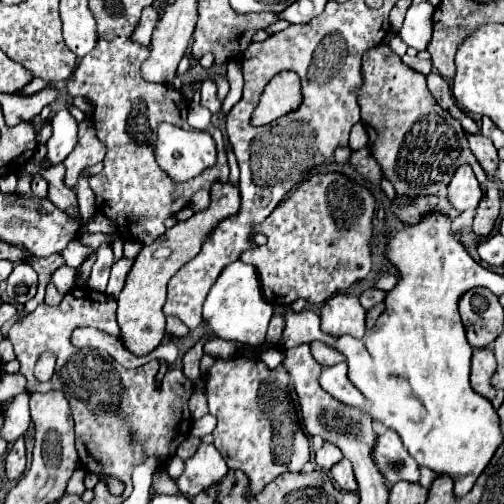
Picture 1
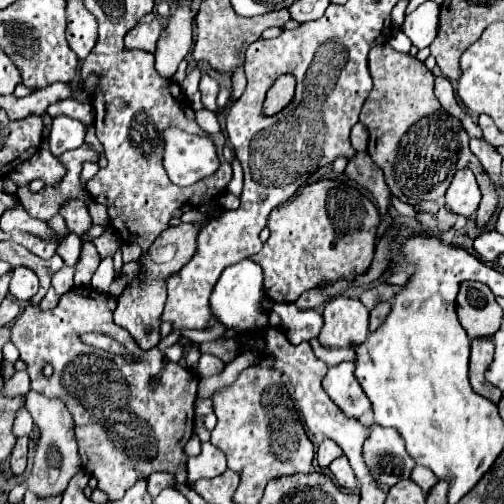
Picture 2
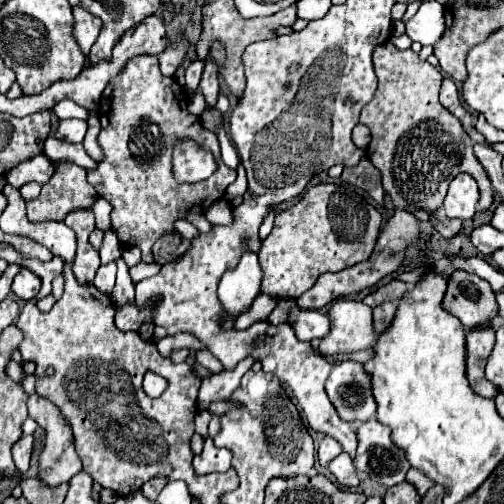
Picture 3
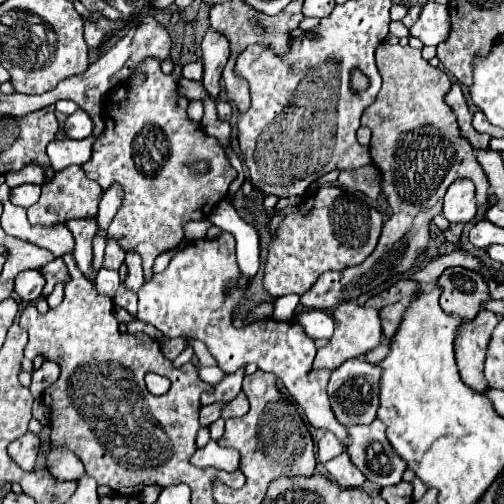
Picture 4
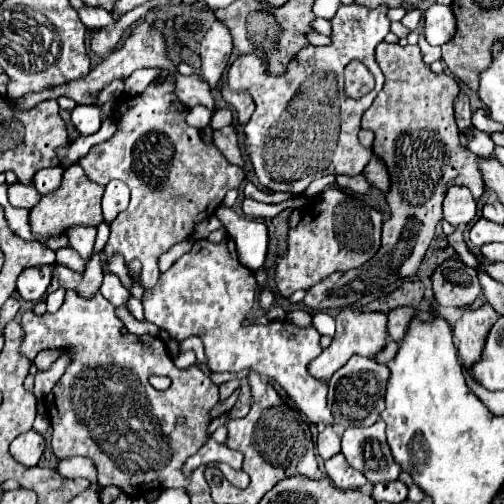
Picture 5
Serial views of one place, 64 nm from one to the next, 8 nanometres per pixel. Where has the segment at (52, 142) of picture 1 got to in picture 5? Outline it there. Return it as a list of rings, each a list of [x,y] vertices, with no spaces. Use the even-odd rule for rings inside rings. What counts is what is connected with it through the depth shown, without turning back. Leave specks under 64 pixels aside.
[[[108,102],[106,106],[98,106],[98,104],[76,106],[72,110],[72,122],[80,130],[82,136],[88,136],[88,134],[94,134],[100,130],[104,114],[112,118],[116,114],[116,102]]]

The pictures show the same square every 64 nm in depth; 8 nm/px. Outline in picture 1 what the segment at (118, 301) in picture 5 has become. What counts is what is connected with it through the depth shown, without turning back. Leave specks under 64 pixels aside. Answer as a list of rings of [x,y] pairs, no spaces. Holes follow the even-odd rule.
[[[100,246],[96,250],[96,254],[98,254],[98,260],[96,260],[94,268],[92,268],[92,274],[90,274],[86,286],[89,286],[90,290],[105,292],[108,278],[110,278],[110,270],[114,264],[113,251],[110,246]]]

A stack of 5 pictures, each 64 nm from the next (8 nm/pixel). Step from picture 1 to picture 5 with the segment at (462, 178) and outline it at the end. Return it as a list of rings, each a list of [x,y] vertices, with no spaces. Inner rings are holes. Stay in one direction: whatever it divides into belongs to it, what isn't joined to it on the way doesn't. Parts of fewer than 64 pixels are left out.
[[[452,186],[444,200],[444,220],[452,226],[466,226],[476,216],[476,202],[468,188]]]

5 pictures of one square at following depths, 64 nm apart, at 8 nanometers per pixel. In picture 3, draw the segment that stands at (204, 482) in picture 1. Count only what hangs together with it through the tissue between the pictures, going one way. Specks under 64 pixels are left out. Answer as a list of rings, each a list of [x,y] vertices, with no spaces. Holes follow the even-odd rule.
[[[212,438],[204,442],[202,454],[196,454],[192,466],[198,474],[208,472],[228,472],[232,468],[232,452],[228,448],[216,448]]]

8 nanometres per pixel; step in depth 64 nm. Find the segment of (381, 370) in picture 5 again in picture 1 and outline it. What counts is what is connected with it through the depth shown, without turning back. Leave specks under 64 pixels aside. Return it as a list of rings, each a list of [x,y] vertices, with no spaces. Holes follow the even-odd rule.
[[[340,362],[336,366],[324,368],[322,376],[320,376],[320,386],[338,402],[348,404],[352,408],[358,408],[360,412],[364,412],[366,406],[366,398],[364,394],[350,382],[348,378],[348,364]]]

